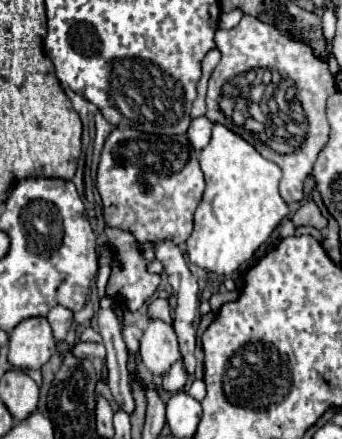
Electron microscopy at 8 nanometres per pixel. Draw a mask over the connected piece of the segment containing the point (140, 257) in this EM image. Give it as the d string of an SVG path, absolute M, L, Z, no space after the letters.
M107 227L107 237L109 237L113 249L117 251L119 261L121 261L121 269L111 271L111 277L109 277L109 283L107 283L107 295L119 297L129 311L137 311L155 293L155 289L161 283L159 275L153 275L153 273L147 271L147 263L155 259L153 257L153 245L151 243L141 245L141 243L135 241L135 237L131 233L121 231L121 229L109 229Z

